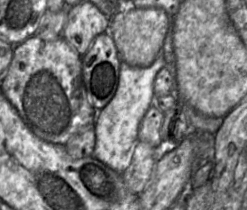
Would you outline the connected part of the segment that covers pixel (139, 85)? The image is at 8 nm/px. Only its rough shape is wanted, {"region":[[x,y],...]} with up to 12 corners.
{"region":[[162,53],[121,62],[116,93],[97,113],[93,156],[121,175],[155,102]]}

